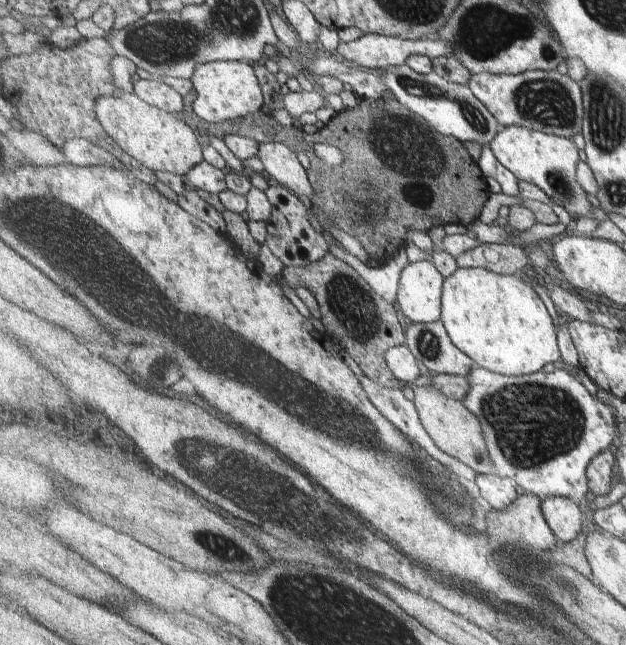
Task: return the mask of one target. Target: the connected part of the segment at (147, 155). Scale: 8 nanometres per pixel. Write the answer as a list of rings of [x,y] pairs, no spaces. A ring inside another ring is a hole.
[[[137,93],[101,97],[96,102],[96,111],[105,132],[125,152],[154,172],[171,172],[183,176],[204,160],[204,151],[191,126],[173,114],[145,102]]]

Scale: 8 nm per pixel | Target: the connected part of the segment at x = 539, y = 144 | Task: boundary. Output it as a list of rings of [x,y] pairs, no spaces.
[[[514,125],[501,128],[490,146],[494,156],[508,170],[511,170],[518,180],[539,186],[557,204],[565,208],[570,214],[572,222],[580,217],[593,218],[591,215],[593,206],[587,200],[588,192],[581,187],[576,174],[579,162],[581,162],[579,150],[571,139]]]

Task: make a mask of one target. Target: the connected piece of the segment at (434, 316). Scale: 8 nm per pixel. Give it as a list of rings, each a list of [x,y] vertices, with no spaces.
[[[430,259],[409,263],[401,274],[397,298],[406,320],[428,324],[442,319],[444,279]]]

